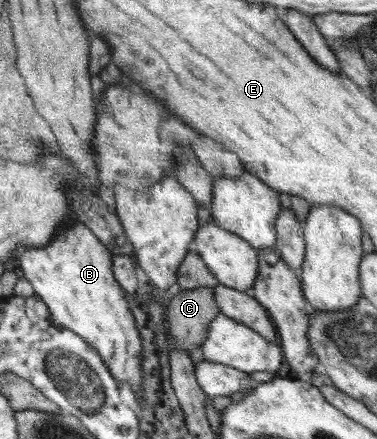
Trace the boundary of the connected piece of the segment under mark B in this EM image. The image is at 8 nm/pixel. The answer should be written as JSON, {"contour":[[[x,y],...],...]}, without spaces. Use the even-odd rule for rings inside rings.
{"contour":[[[77,221],[70,228],[59,230],[54,235],[54,239],[44,245],[44,248],[25,248],[19,255],[19,267],[25,279],[33,286],[35,295],[47,304],[53,323],[56,326],[74,330],[82,338],[86,338],[101,354],[102,360],[106,362],[118,385],[124,384],[131,387],[138,398],[142,396],[141,338],[135,327],[134,314],[130,307],[127,307],[127,301],[119,291],[118,281],[113,279],[111,253],[101,245],[101,242],[86,225]]]}

